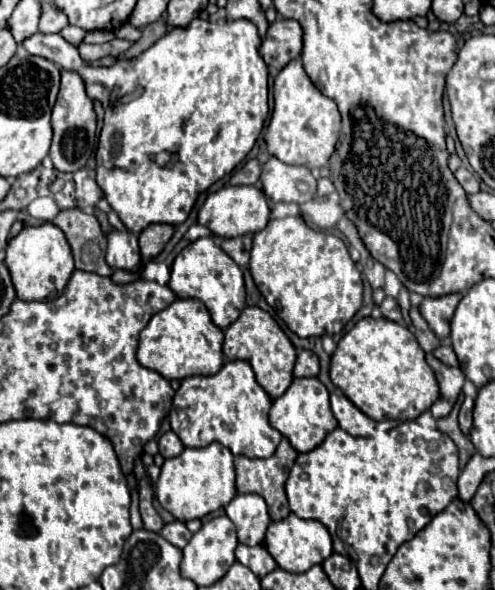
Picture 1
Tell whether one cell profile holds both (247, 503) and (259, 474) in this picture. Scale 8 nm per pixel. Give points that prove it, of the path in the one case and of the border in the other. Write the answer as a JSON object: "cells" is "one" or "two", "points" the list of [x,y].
{"cells":"two","points":[[238,492],[242,494],[254,493],[257,495],[261,495],[261,497],[266,501],[268,512],[272,520]]}

